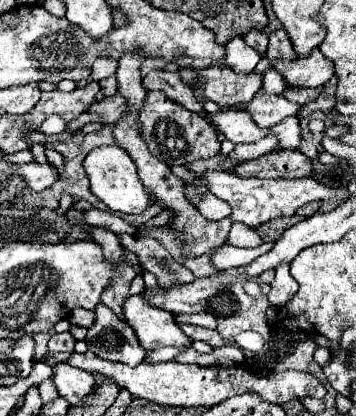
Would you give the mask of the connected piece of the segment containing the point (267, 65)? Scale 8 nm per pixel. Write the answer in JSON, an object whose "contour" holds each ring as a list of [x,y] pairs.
{"contour":[[[319,49],[311,51],[311,57],[297,57],[295,61],[267,61],[261,59],[255,67],[255,73],[263,73],[267,69],[275,69],[283,73],[287,87],[321,87],[333,75],[333,63],[321,55]]]}

